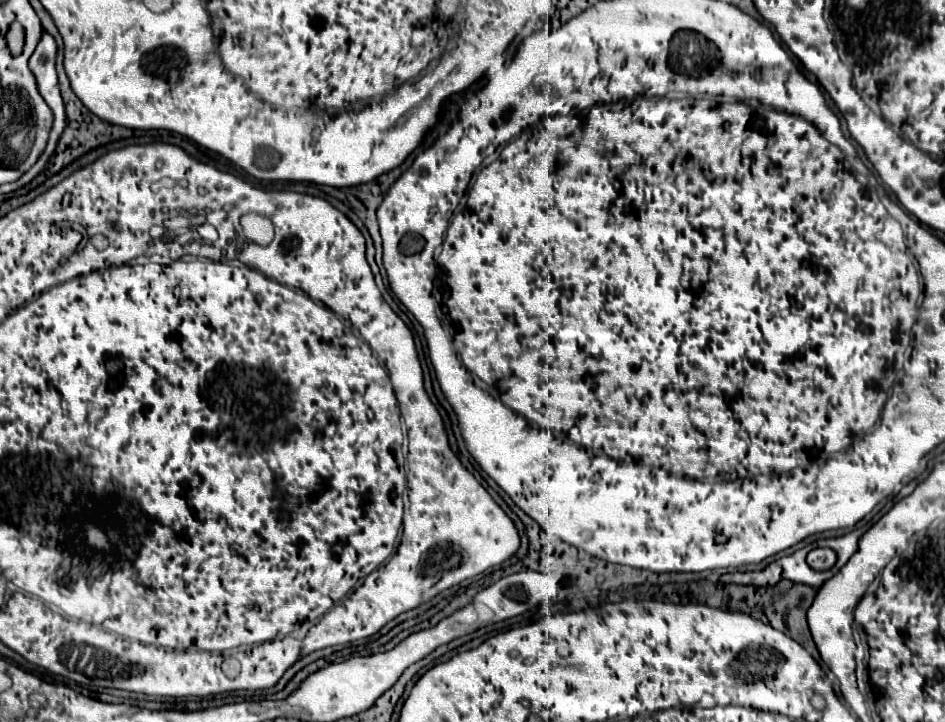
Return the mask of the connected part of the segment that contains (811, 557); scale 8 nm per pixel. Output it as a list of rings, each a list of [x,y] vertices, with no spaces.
[[[812,549],[806,557],[807,564],[814,570],[826,571],[836,563],[836,553],[832,549]]]

